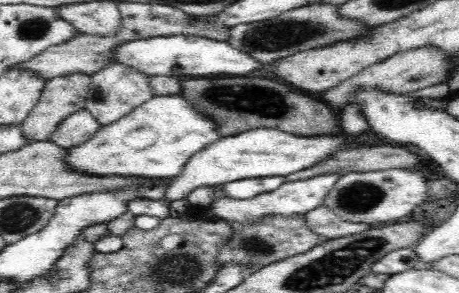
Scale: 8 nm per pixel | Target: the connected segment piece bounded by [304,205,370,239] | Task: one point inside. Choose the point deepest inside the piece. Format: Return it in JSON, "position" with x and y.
{"position":[322,220]}

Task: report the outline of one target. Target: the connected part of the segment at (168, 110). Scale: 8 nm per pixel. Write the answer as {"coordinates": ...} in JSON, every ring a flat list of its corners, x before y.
{"coordinates":[[178,94,158,96,138,106,130,114,116,122,100,127,100,130,80,146,66,149,66,165,70,169,94,175,122,175,122,177,146,177,149,179,170,179,177,177,186,163,200,150,223,136,218,133,216,121,200,114,192,101]]}

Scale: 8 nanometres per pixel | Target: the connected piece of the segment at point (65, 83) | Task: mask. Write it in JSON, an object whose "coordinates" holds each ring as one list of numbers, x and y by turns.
{"coordinates":[[84,73,67,74,50,79,46,82,38,104,29,112,21,124,22,133,28,142,50,140,52,133,63,119,85,108,91,75]]}

